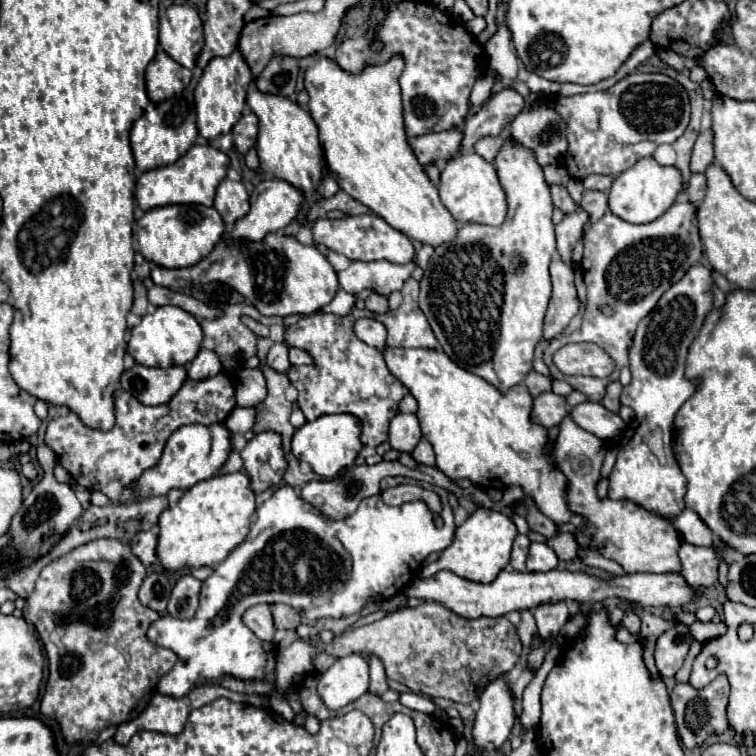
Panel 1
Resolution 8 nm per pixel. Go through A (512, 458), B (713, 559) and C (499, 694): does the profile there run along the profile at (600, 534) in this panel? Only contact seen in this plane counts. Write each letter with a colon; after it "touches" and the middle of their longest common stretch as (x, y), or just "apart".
A: touches (566, 494)
B: touches (678, 556)
C: apart

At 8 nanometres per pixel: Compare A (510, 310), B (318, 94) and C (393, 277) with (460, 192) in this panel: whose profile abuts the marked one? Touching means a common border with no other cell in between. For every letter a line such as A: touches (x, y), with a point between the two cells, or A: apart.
A: touches (505, 199)
B: touches (446, 207)
C: apart

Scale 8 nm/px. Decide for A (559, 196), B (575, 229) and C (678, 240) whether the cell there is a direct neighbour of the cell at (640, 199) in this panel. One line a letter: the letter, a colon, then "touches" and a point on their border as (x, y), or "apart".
A: apart
B: apart
C: touches (638, 223)

